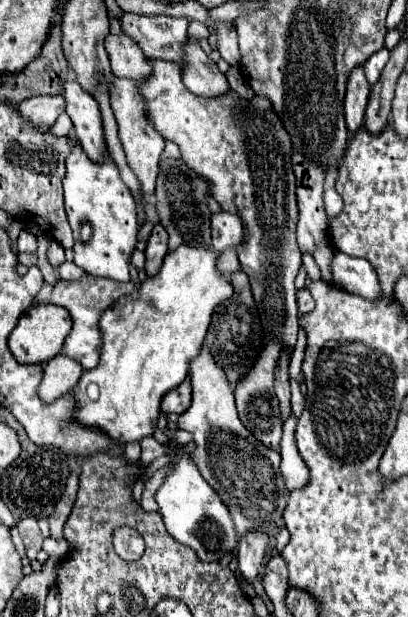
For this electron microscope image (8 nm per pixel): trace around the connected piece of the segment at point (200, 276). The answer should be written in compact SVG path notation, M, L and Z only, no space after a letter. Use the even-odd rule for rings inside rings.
M178 246L174 252L168 252L160 272L152 278L146 278L140 288L126 300L122 296L114 306L110 306L98 322L102 332L102 350L100 362L94 370L86 370L74 388L74 398L78 402L78 410L74 412L74 420L86 428L98 428L108 434L116 444L140 442L146 436L152 436L160 416L160 400L166 392L178 386L188 376L188 364L202 348L204 336L208 332L210 314L218 306L218 302L230 298L232 286L230 282L216 270L216 252L206 248L190 248ZM88 384L96 384L100 394L96 400L88 398Z

